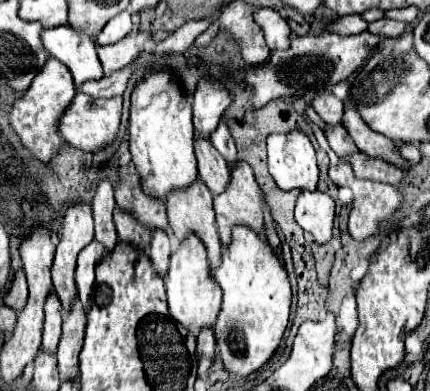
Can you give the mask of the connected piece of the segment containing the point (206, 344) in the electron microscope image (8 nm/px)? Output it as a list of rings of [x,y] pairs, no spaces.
[[[205,330],[203,334],[199,334],[197,338],[197,352],[201,358],[205,360],[215,360],[215,338],[213,338],[213,330]]]

